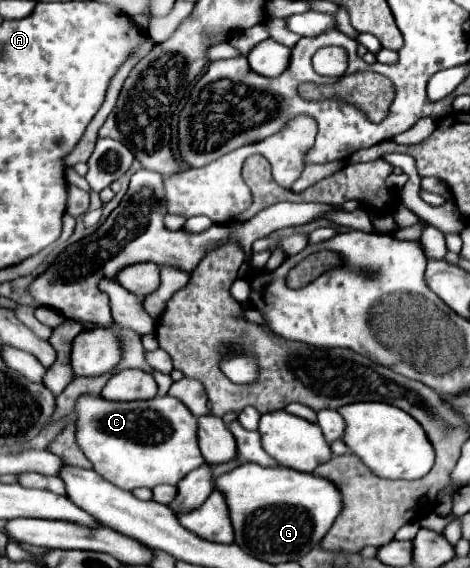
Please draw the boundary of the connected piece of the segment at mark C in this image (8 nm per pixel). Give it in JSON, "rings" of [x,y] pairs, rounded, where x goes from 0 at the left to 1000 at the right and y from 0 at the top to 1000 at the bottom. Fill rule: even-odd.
{"rings":[[[174,694],[162,704],[162,782],[196,813],[200,827],[243,856],[281,866],[285,859],[328,859],[336,852],[379,852],[387,838],[434,817],[434,803],[417,778],[421,736],[374,701],[332,697],[319,704],[238,708],[213,694]]]}

